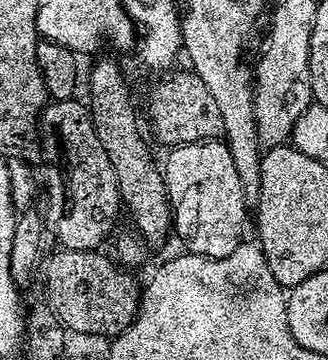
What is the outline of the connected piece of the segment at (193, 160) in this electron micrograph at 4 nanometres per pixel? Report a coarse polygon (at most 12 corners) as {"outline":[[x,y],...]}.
{"outline":[[228,145],[172,147],[163,162],[186,251],[231,256],[247,203]]}

